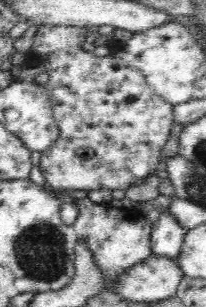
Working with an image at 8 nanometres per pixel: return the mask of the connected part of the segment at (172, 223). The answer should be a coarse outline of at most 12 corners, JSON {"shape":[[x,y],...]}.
{"shape":[[169,210],[152,223],[152,254],[176,258],[186,230]]}

